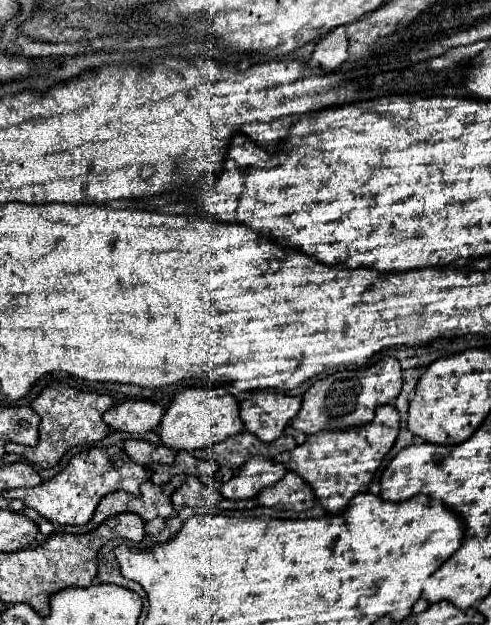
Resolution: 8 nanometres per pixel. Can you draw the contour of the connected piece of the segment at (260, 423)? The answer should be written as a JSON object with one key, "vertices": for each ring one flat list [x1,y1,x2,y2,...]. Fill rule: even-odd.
{"vertices":[[265,390,245,399,239,407,241,421,249,433,261,441,275,441,301,409,301,397]]}

